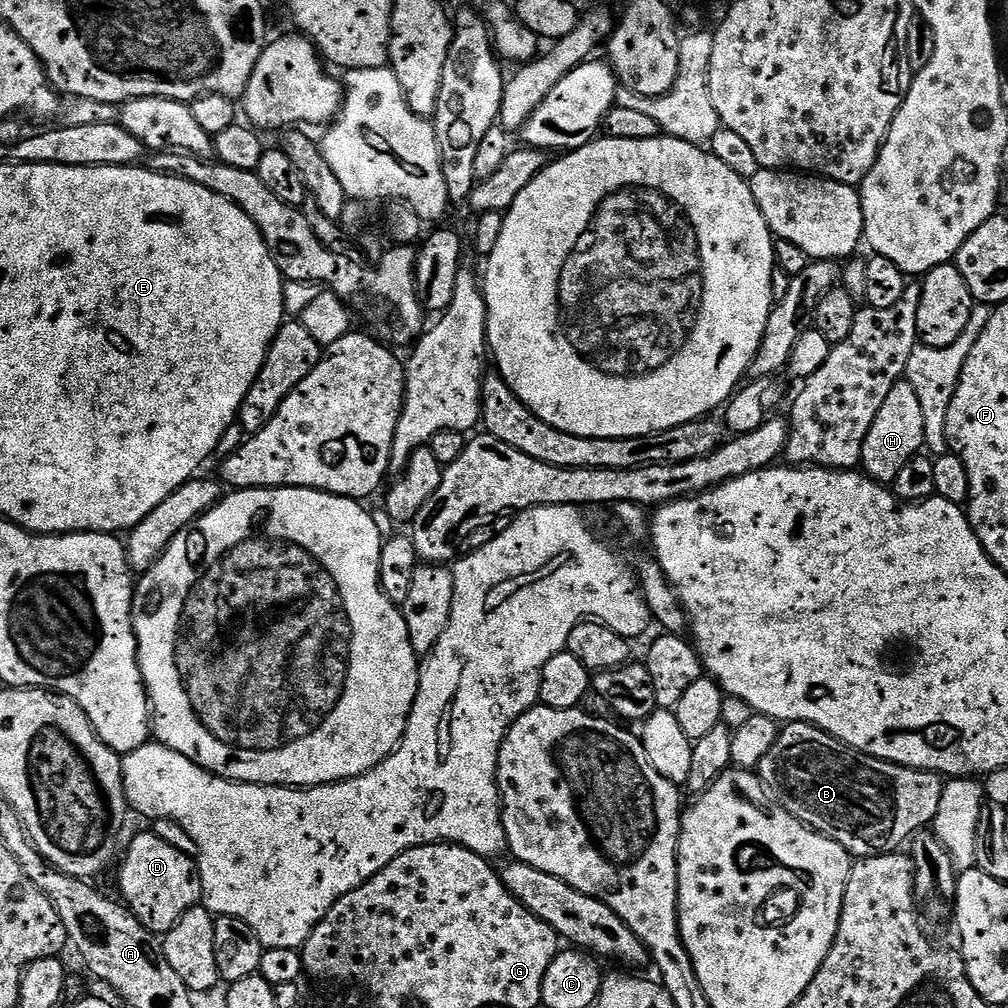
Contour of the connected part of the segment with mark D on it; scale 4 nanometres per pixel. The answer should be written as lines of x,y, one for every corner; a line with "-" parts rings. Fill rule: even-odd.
152,830
140,832
130,840
127,841
124,862
120,866
119,895
129,910
140,919
142,926
157,934
169,932
182,918
182,914
186,914
186,910
201,903
197,861
182,850
174,850
170,842
162,842
162,838
158,838

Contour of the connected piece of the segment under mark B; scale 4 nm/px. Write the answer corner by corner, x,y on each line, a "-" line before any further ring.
795,722
785,723
781,727
780,736
774,742
774,746
770,746
770,754
766,754
766,758
762,758
758,775
760,783
767,789
775,803
785,808
794,818
798,818
806,827
813,828
815,832
820,832
823,836
829,836
831,840
836,840
849,854
856,858
884,856
887,852
903,849
904,840
909,839
908,841
911,841
917,833
931,825
932,820
938,814
938,802
942,802
942,790
945,786
945,781
937,773
918,770
917,768
907,768
889,760
879,760
876,756
868,756
864,752
854,750
848,744
843,744
841,740
834,738
829,732
815,728
813,724
798,724

